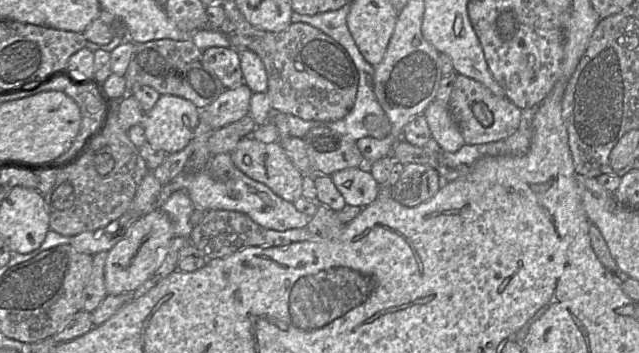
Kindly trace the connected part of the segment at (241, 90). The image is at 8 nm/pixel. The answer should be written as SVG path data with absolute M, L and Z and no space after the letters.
M246 84L225 89L214 102L200 110L199 119L215 131L236 123L248 115L252 94Z

